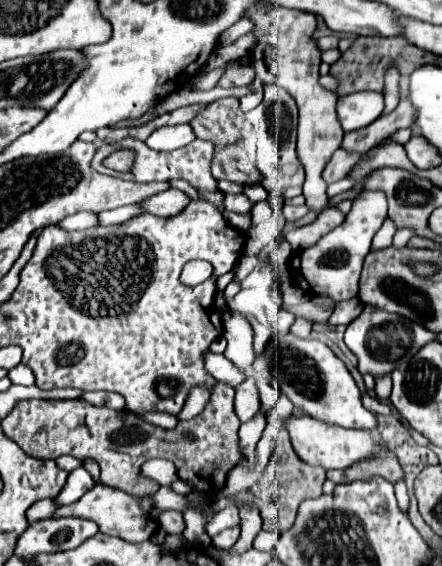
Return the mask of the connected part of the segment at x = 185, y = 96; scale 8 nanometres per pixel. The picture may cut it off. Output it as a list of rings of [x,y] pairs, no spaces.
[[[255,80],[252,84],[244,87],[234,87],[234,88],[221,88],[215,87],[210,91],[185,91],[180,89],[176,92],[168,95],[162,102],[160,102],[157,107],[155,107],[150,112],[145,113],[142,117],[135,120],[124,120],[112,128],[128,128],[133,126],[140,126],[148,123],[149,121],[154,120],[160,115],[171,112],[177,108],[196,104],[203,103],[208,104],[215,100],[221,99],[223,97],[234,96],[241,98],[242,96],[254,92],[256,90],[263,91],[263,83],[260,80]]]

